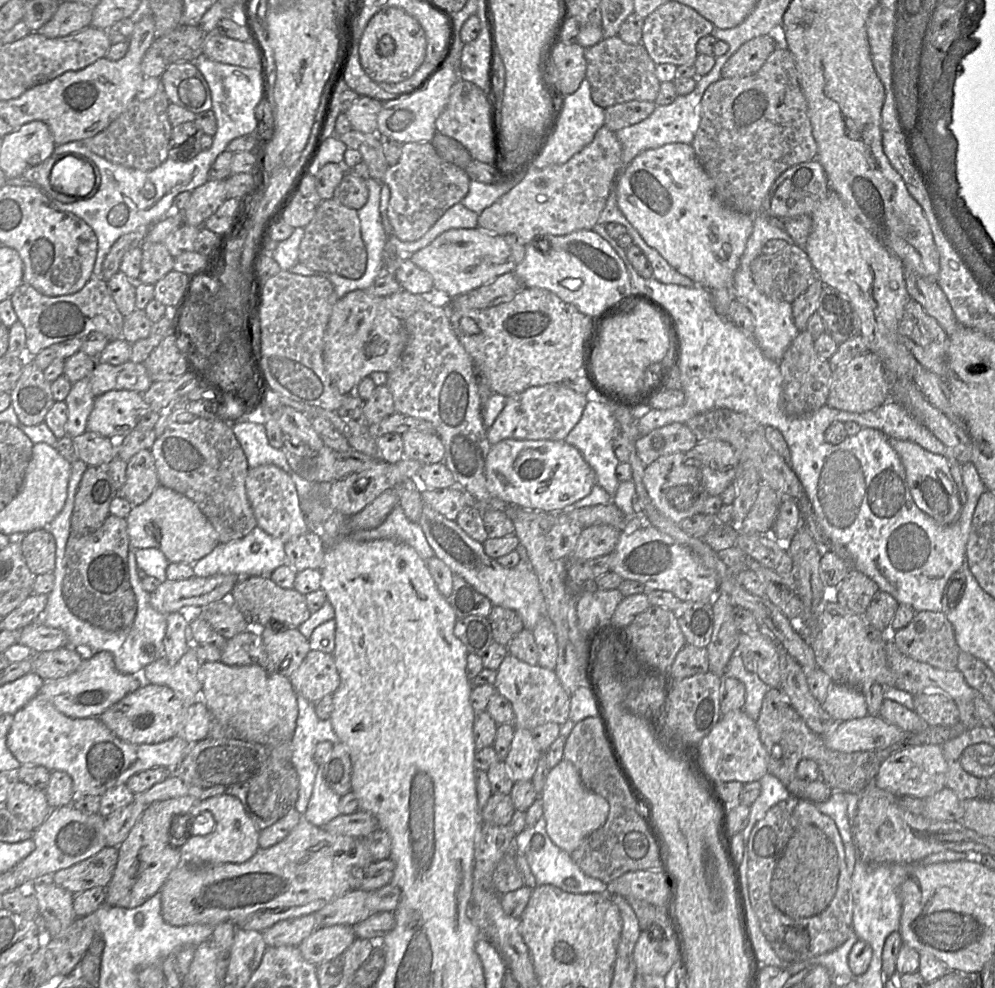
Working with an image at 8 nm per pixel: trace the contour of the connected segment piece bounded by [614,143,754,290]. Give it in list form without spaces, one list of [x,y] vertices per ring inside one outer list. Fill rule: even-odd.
[[[670,143],[656,149],[646,150],[633,159],[623,174],[616,174],[614,179],[617,179],[617,203],[621,212],[636,228],[645,242],[655,249],[675,270],[690,278],[695,285],[708,290],[732,287],[734,274],[739,267],[741,256],[753,230],[754,215],[731,210],[718,200],[715,195],[714,183],[699,163],[691,144]]]

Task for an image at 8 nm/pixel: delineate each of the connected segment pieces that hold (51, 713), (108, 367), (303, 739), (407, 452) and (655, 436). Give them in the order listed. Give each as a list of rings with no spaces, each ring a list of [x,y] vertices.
[[[36,695],[13,715],[6,744],[11,754],[23,766],[43,766],[49,771],[66,772],[72,778],[76,799],[85,795],[102,796],[107,790],[126,784],[133,775],[152,768],[164,767],[173,774],[196,743],[189,743],[175,736],[156,744],[131,744],[117,737],[99,718],[68,717],[59,712],[48,700]]]
[[[98,361],[89,375],[89,381],[95,397],[111,390],[144,393],[153,383],[143,363],[131,361],[119,365]]]
[[[297,694],[298,719],[291,739],[291,762],[299,777],[299,793],[295,809],[303,816],[312,795],[314,781],[319,770],[314,760],[318,743],[329,741],[341,742],[333,730],[330,718],[321,720],[315,712],[315,704]]]
[[[409,430],[402,434],[404,457],[424,465],[444,462],[445,447],[435,434]]]
[[[672,423],[639,436],[636,450],[641,461],[648,466],[661,456],[687,452],[697,442],[696,436],[686,424]]]

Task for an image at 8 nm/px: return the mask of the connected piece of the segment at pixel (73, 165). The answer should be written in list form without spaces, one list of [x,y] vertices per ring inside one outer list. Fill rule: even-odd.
[[[66,155],[50,173],[52,188],[65,195],[83,198],[92,190],[95,174],[89,162],[80,155]]]

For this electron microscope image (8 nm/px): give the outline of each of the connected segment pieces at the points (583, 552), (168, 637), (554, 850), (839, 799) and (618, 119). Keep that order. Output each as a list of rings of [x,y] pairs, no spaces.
[[[594,525],[582,530],[573,558],[590,560],[613,552],[619,541],[621,531],[610,525]]]
[[[173,612],[167,615],[167,628],[164,636],[164,658],[170,664],[176,664],[187,652],[188,642],[186,639],[186,629],[193,618],[198,618],[193,613]]]
[[[544,817],[540,818],[535,826],[525,828],[515,837],[514,848],[516,857],[523,856],[526,858],[536,879],[537,886],[553,885],[572,894],[608,893],[607,884],[586,875],[571,859],[570,854],[552,842],[546,831],[546,820]]]
[[[833,791],[829,800],[815,805],[822,814],[829,816],[835,822],[844,844],[847,870],[852,875],[856,863],[856,846],[852,836],[851,821],[847,814],[847,801],[844,793]]]
[[[639,100],[612,105],[605,109],[604,125],[612,132],[616,132],[643,121],[656,107],[655,102]]]

